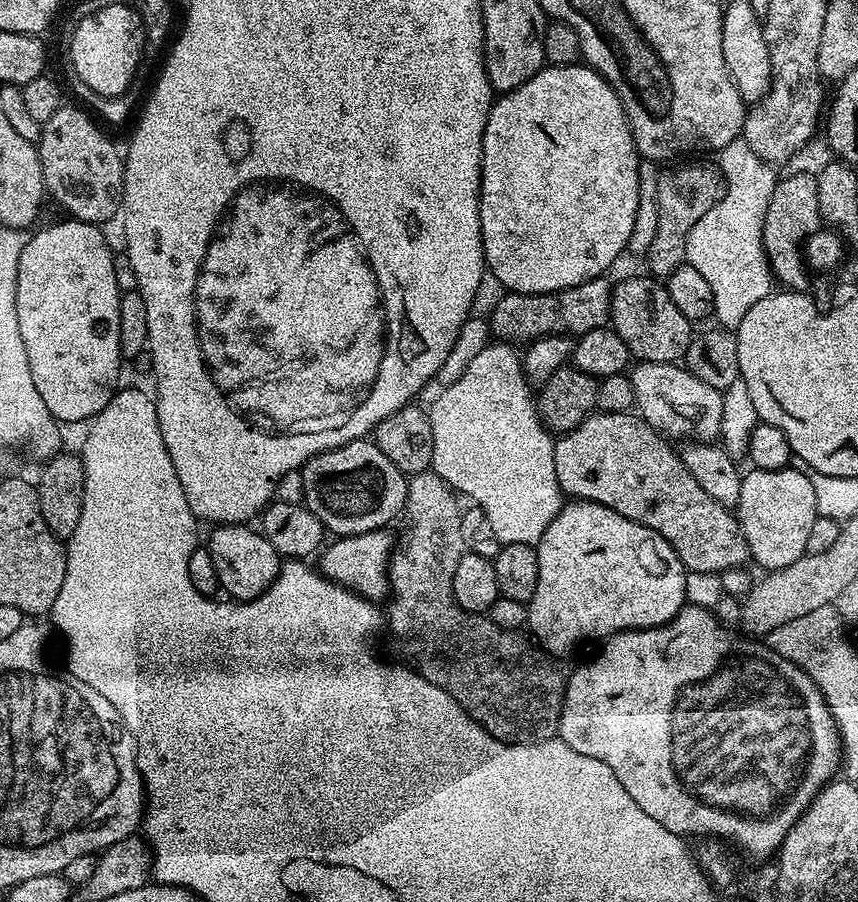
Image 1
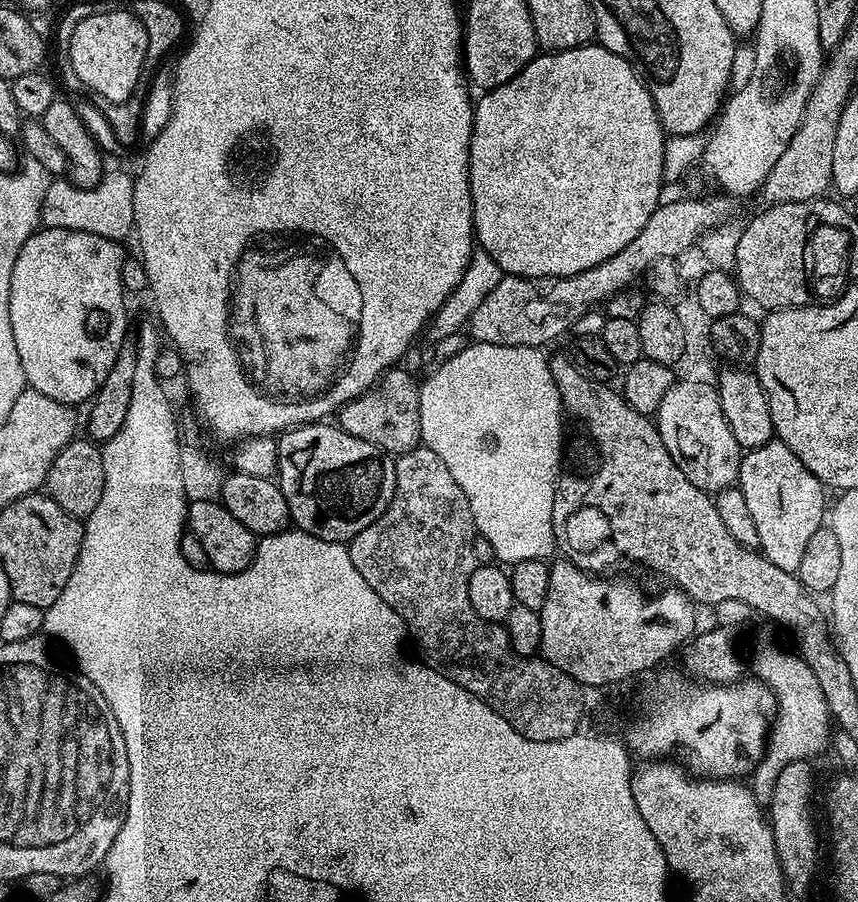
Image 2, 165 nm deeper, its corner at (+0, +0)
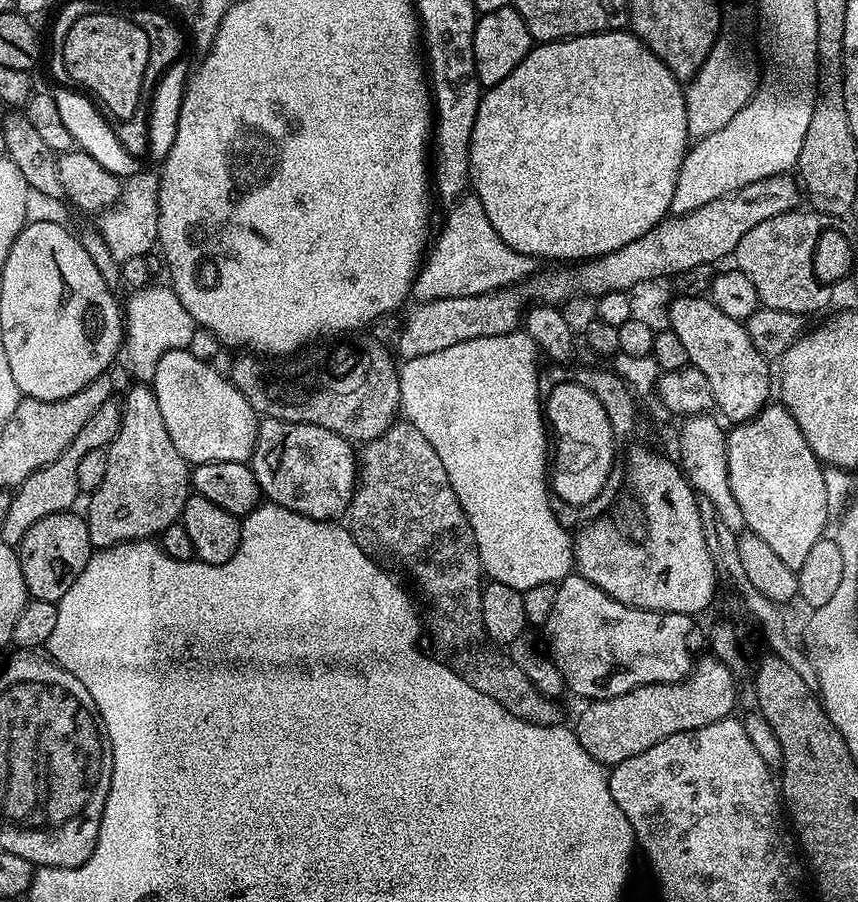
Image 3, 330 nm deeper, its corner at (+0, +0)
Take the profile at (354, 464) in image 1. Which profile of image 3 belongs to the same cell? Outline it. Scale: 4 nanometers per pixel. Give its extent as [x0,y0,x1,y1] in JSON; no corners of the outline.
[250,418,358,522]

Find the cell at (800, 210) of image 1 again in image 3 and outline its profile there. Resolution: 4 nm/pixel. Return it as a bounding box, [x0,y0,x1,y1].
[735,210,829,317]

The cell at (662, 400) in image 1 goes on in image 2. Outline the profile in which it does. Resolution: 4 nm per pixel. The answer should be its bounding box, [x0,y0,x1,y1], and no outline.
[654,379,742,494]

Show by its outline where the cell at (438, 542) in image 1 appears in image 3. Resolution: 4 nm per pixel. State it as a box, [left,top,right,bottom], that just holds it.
[350,418,560,724]

